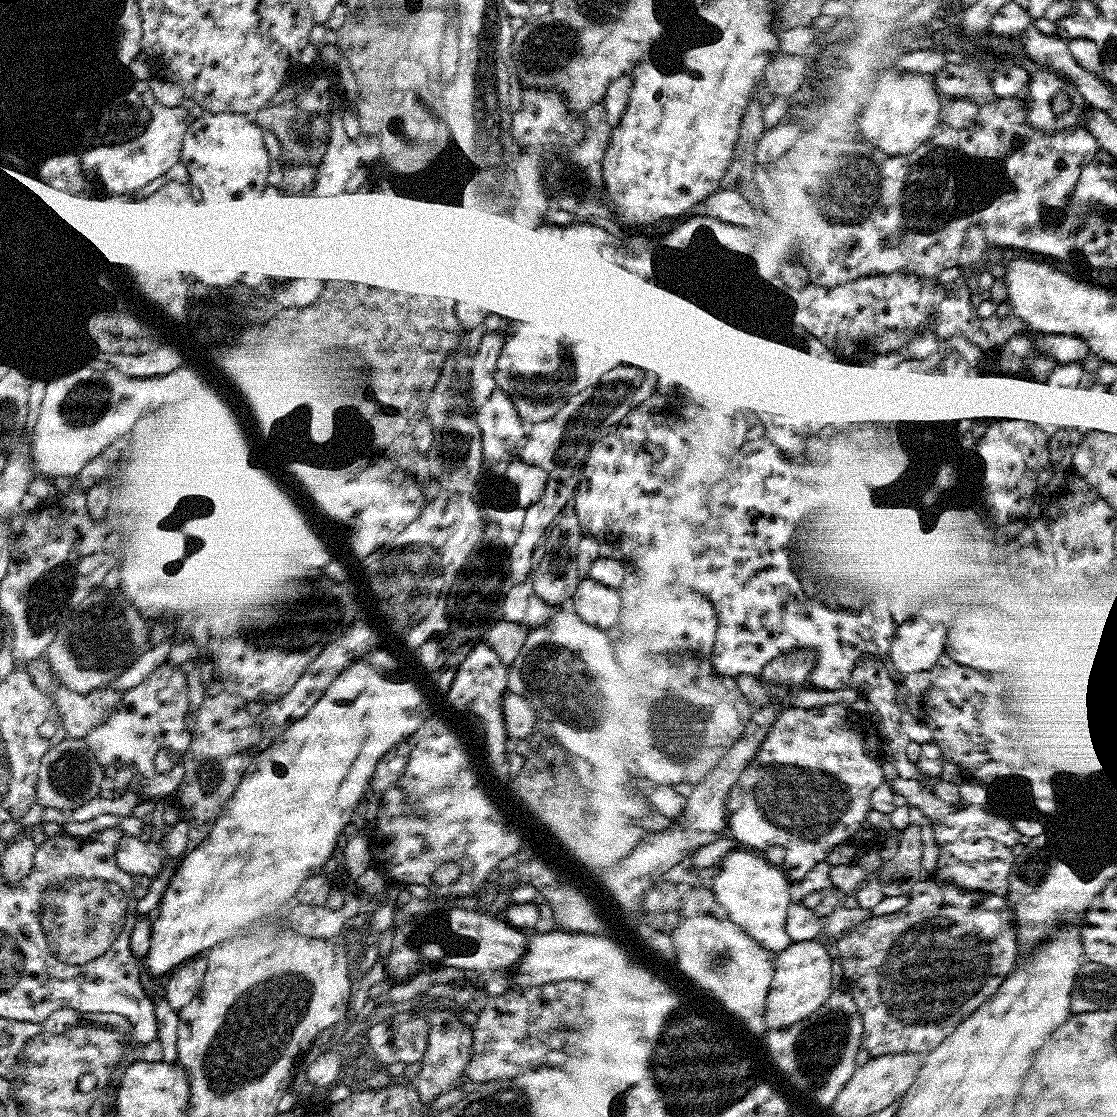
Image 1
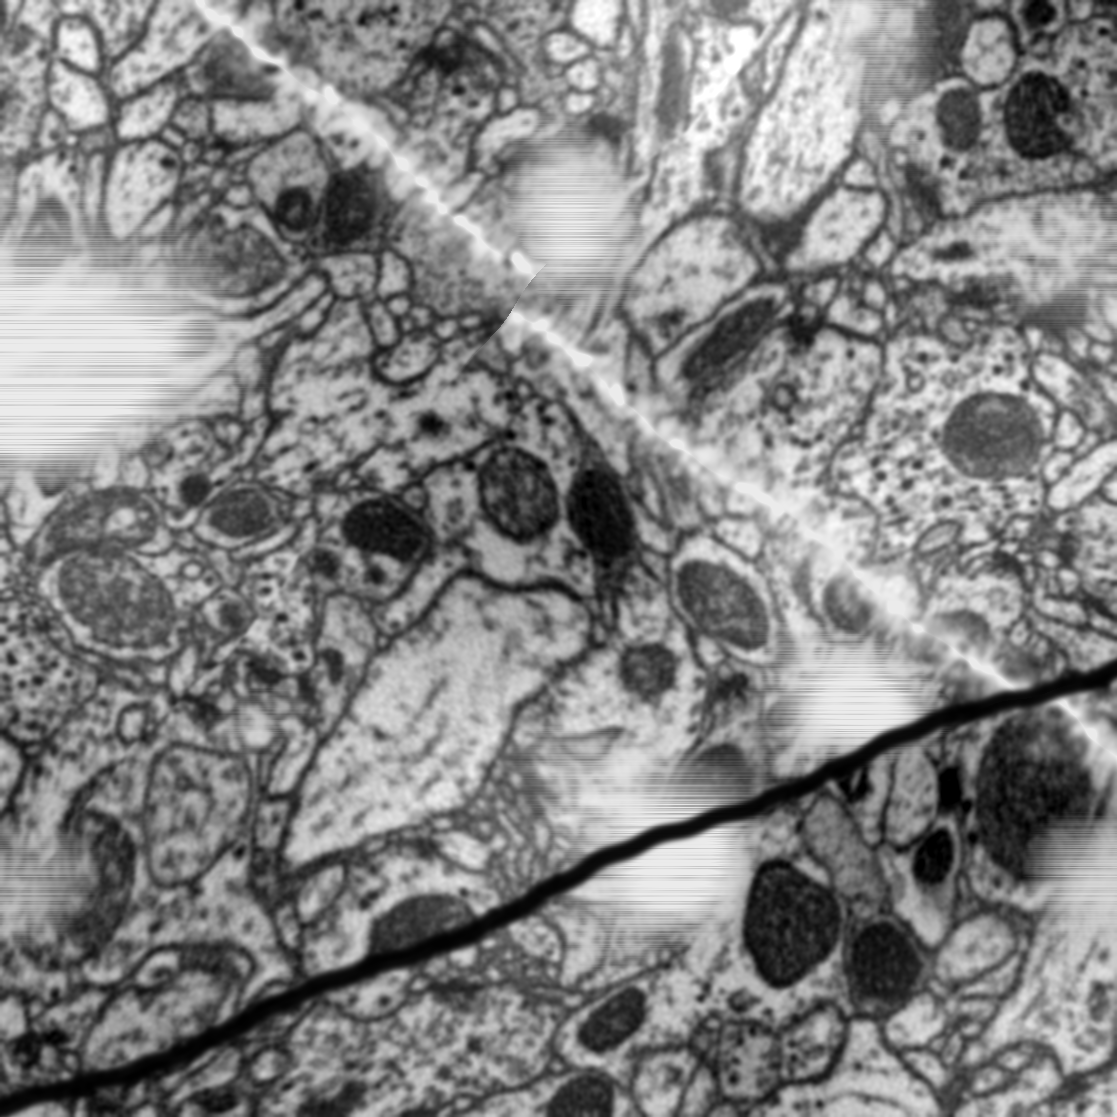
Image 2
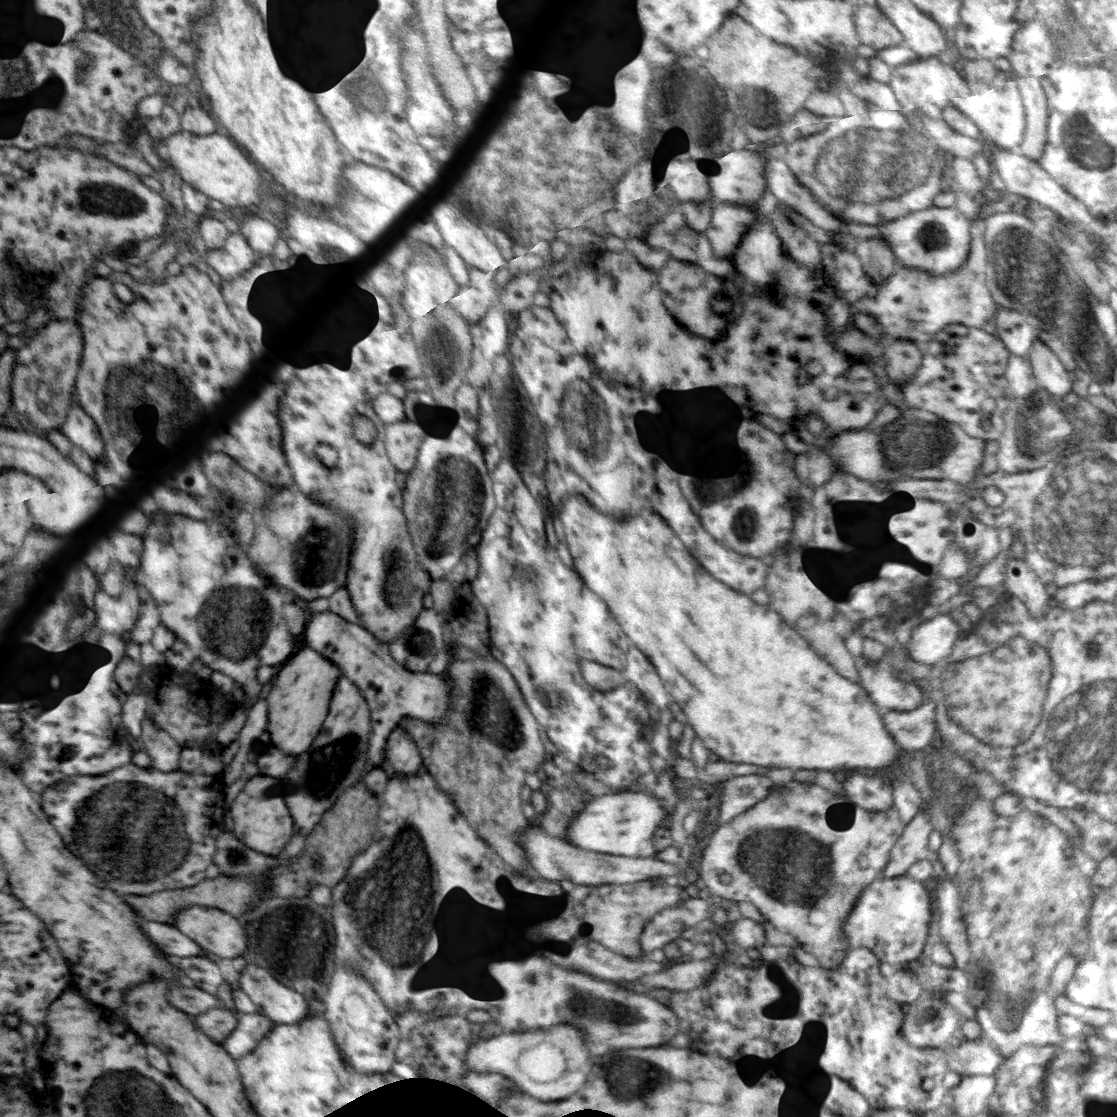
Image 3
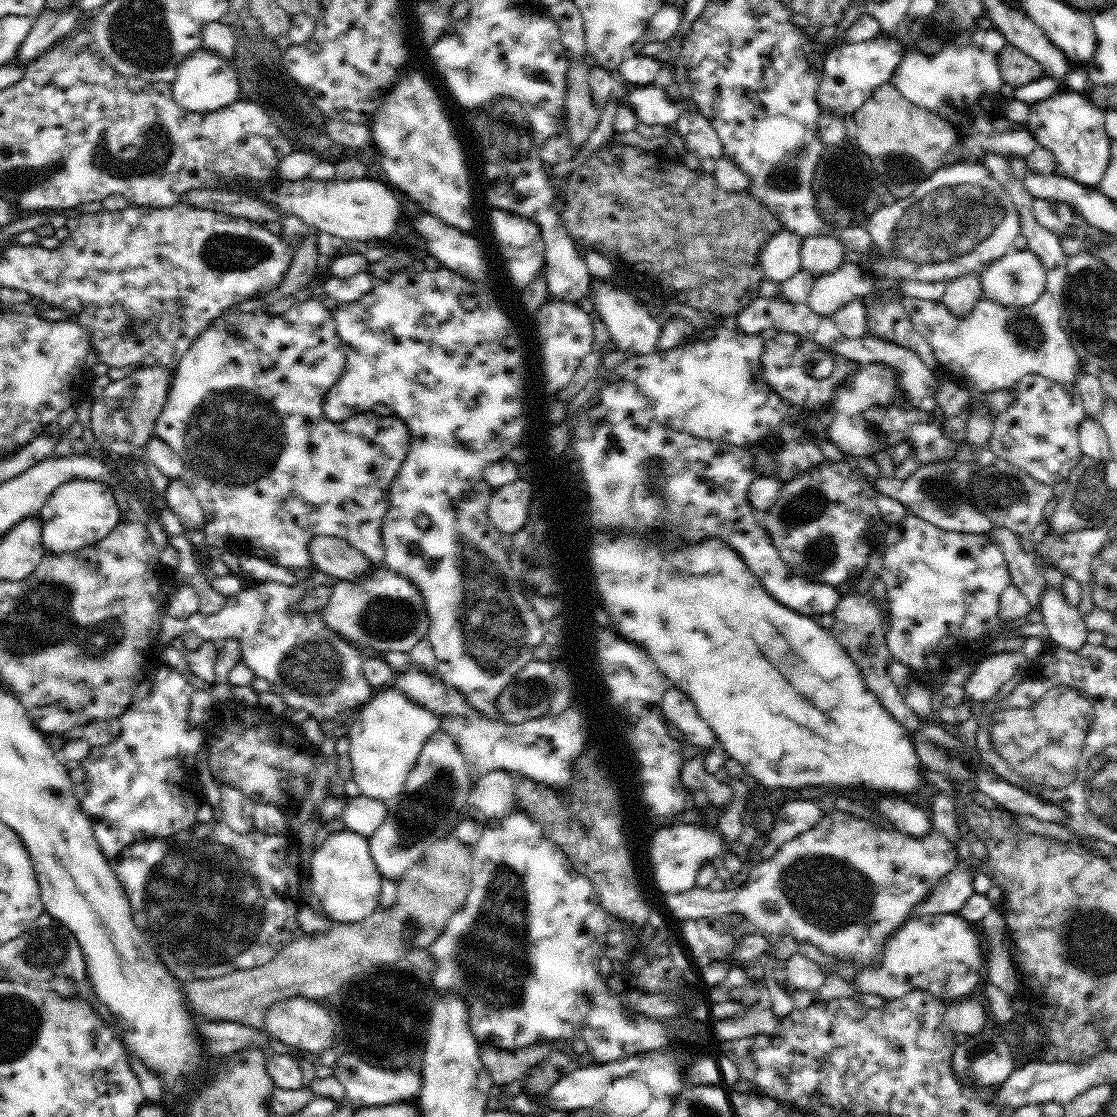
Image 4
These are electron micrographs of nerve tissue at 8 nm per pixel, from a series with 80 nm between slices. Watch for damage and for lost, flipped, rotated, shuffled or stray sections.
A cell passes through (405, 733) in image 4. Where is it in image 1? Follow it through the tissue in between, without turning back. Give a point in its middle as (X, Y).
(752, 894)

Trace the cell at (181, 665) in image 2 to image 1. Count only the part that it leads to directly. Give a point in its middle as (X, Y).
(16, 860)

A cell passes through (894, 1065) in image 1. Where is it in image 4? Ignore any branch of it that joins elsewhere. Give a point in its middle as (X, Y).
(297, 1022)

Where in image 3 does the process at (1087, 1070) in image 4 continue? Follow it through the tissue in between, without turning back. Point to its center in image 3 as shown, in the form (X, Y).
(972, 1058)

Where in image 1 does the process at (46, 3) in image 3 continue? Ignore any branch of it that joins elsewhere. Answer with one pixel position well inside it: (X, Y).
(904, 115)

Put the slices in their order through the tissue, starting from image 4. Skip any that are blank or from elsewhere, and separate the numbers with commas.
4, 3, 2, 1

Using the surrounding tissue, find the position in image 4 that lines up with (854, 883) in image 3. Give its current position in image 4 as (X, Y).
(906, 919)

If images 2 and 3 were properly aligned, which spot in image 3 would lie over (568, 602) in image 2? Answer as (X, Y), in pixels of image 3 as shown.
(575, 525)

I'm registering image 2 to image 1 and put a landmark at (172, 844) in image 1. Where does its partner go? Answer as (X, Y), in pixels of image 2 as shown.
(300, 729)

